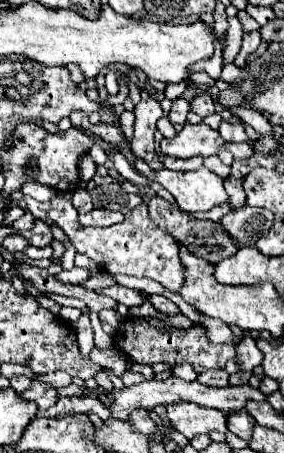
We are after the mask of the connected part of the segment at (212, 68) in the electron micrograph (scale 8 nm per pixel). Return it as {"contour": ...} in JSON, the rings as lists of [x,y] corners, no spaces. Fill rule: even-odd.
{"contour":[[[216,42],[216,52],[204,62],[204,64],[194,64],[192,72],[206,72],[212,78],[218,78],[222,72],[222,42]]]}

